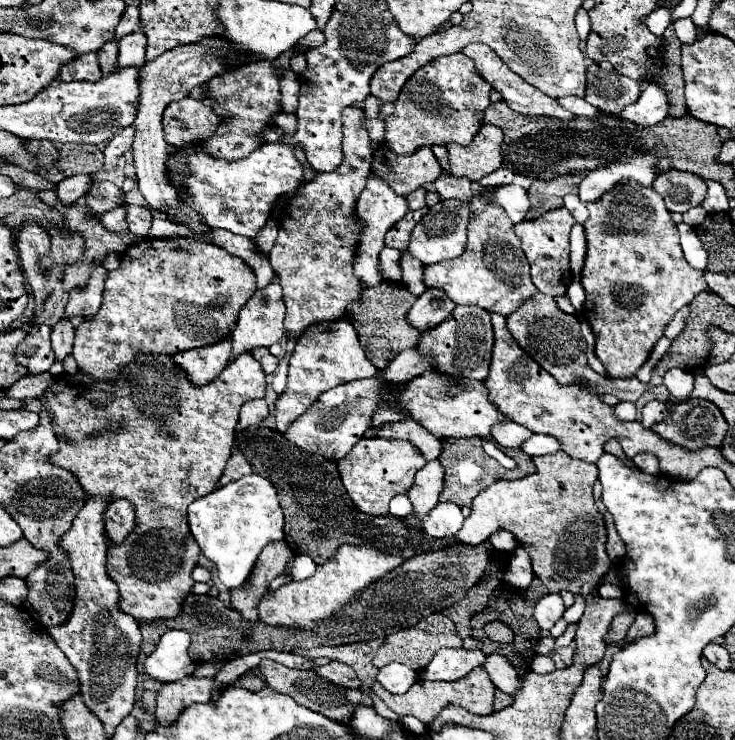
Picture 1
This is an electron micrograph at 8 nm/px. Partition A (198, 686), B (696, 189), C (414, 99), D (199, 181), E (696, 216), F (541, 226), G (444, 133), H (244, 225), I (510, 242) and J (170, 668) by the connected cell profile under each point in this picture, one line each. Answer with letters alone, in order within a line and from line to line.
A
B
C G
D H
E
F
I
J

